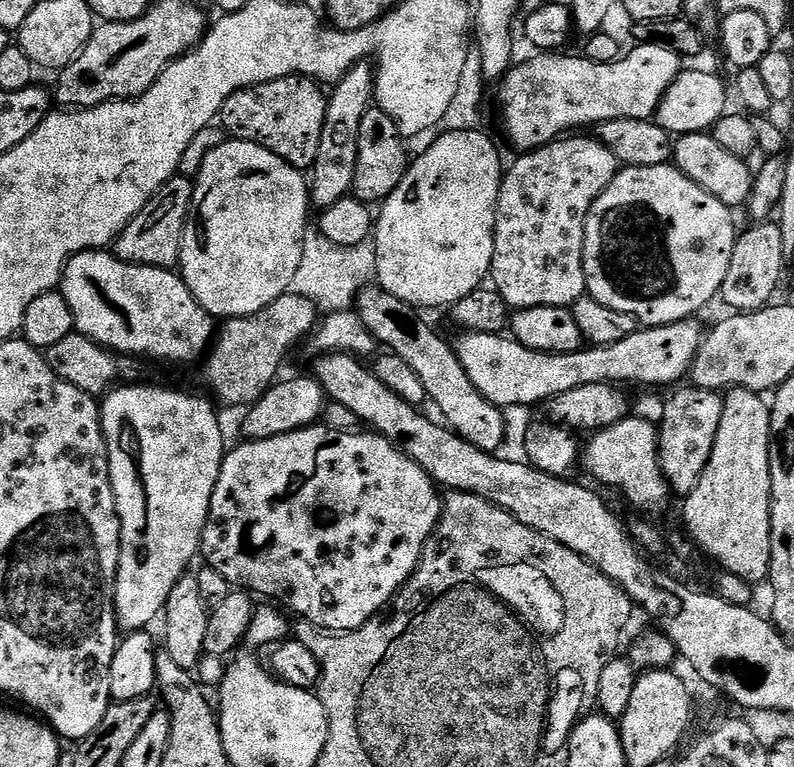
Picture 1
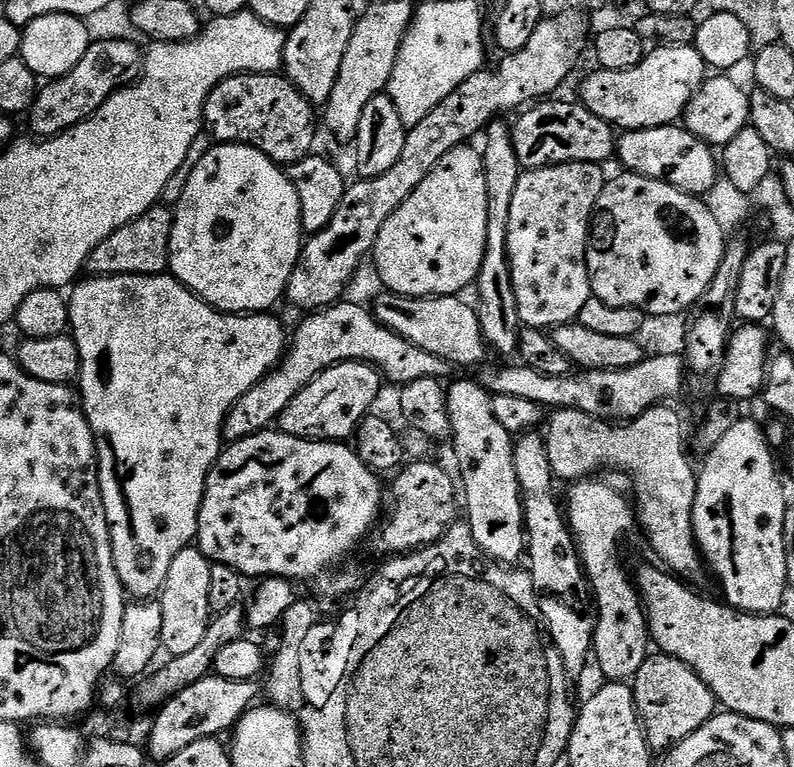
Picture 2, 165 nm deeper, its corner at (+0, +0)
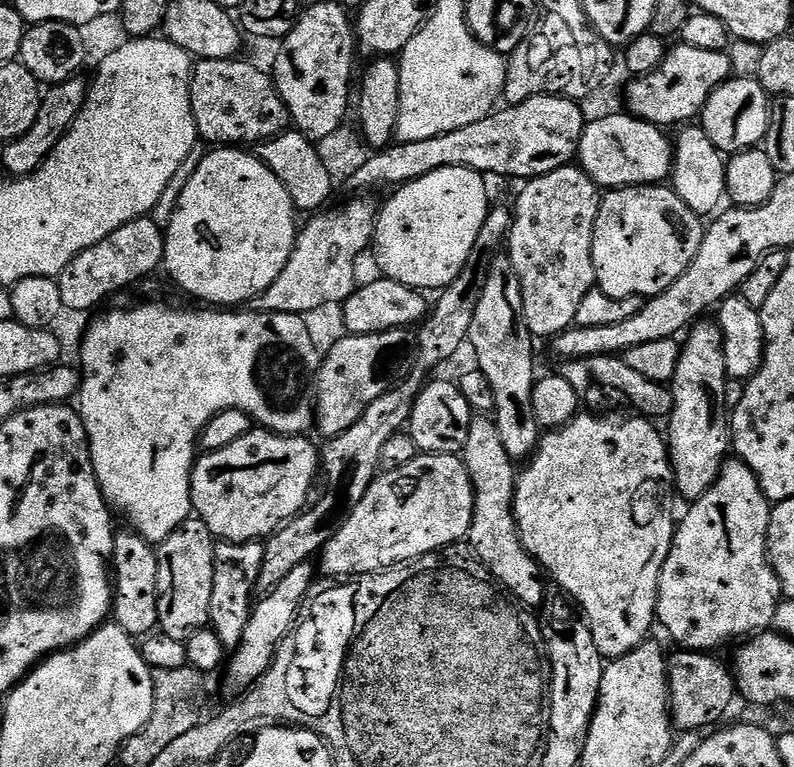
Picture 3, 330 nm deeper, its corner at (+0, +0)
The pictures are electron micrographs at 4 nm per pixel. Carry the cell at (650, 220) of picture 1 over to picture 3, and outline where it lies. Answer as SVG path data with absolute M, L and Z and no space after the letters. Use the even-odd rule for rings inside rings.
M637 186L609 191L601 199L594 226L596 287L612 298L662 294L694 262L705 227L705 221L671 187Z

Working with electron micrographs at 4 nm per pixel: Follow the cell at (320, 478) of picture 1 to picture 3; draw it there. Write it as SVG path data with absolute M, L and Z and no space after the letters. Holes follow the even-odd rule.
M271 430L247 432L238 442L230 442L222 450L204 452L192 466L192 507L195 515L212 532L217 541L242 544L263 541L275 536L297 513L309 507L308 495L316 480L316 471L322 468L322 460L310 441L303 435L282 436Z

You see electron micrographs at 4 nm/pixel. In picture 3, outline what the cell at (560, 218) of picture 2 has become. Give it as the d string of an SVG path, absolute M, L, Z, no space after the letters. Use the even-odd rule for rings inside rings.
M579 166L534 176L521 188L512 212L506 254L522 286L528 331L536 338L551 338L575 325L578 305L596 287L592 243L602 192Z

